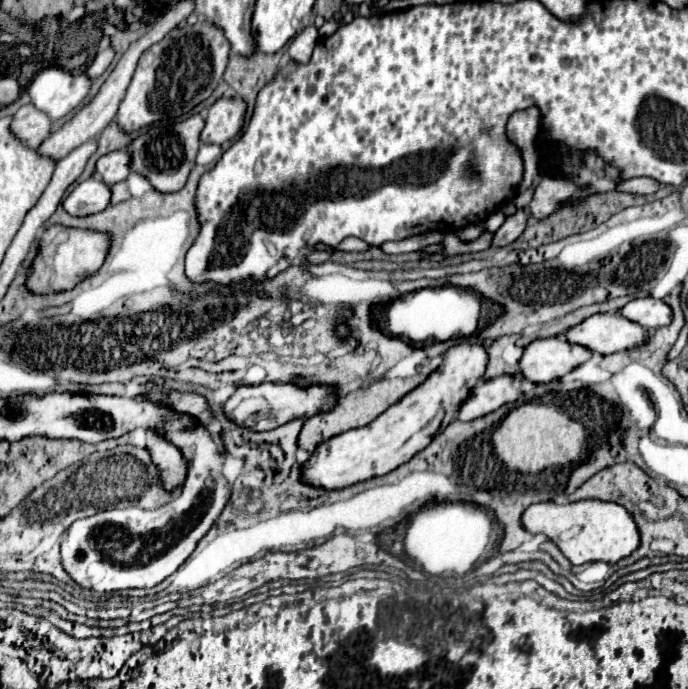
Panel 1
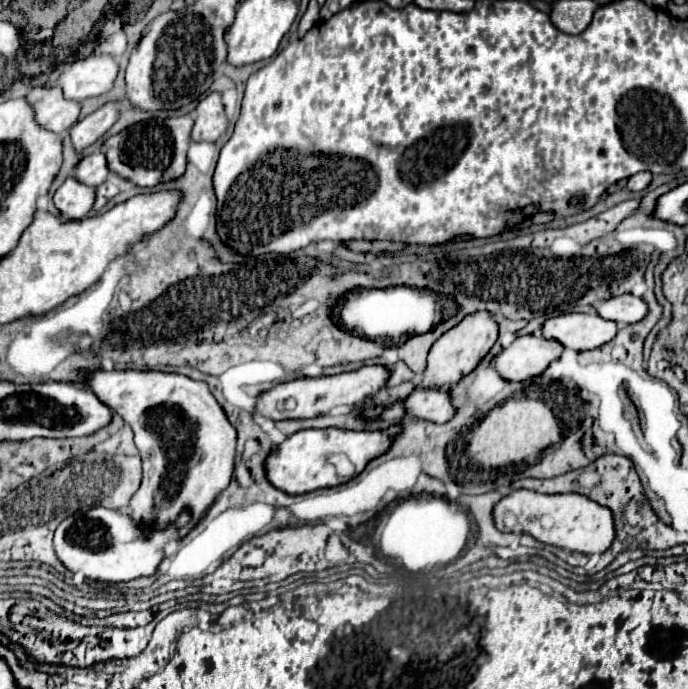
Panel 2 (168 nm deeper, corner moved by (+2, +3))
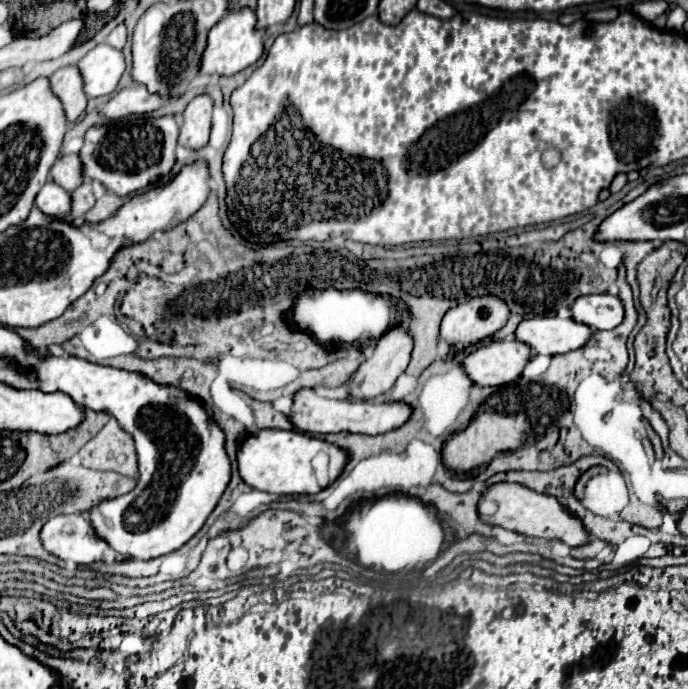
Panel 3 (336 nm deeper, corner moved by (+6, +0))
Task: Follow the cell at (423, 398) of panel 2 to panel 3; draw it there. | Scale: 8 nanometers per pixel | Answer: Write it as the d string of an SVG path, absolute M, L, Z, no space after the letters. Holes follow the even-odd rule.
M300 390L292 404L292 422L304 432L328 434L328 432L356 432L356 434L384 434L400 428L412 416L412 406L406 402L386 402L384 398L374 398L366 402L354 400L330 400L318 396L314 390Z

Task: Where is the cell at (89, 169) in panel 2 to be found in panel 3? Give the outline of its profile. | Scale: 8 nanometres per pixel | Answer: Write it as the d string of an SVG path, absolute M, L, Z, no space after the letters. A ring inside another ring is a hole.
M66 154L66 156L60 156L56 160L56 164L52 166L52 178L56 184L60 184L64 190L72 192L76 190L82 182L84 182L84 176L82 176L82 160L78 154Z

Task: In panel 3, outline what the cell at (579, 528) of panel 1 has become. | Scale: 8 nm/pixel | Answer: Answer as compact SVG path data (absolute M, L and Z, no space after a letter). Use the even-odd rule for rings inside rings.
M494 484L488 488L486 494L482 494L482 500L496 500L498 502L498 510L492 516L482 516L482 520L490 526L502 526L506 530L518 532L522 536L530 536L530 538L544 538L544 540L560 540L564 544L568 544L570 548L582 546L590 540L590 534L586 532L586 526L582 524L580 516L574 516L574 512L570 512L568 508L562 508L560 500L550 496L550 494L540 494L534 492L522 484Z

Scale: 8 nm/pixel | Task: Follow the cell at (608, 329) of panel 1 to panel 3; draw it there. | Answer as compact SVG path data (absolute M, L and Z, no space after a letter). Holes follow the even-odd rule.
M558 306L552 316L535 316L520 322L516 338L532 348L534 354L566 354L584 348L594 330L573 320L570 307Z

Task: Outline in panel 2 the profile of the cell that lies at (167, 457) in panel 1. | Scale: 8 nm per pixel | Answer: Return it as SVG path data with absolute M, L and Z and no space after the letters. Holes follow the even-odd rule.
M88 371L88 377L82 381L96 397L116 411L134 431L134 443L142 457L142 485L130 499L130 519L144 529L162 531L170 527L180 513L188 511L192 521L200 519L204 511L218 499L218 495L228 487L234 473L234 453L236 453L236 429L226 419L222 407L208 391L204 381L194 381L180 373L164 371Z

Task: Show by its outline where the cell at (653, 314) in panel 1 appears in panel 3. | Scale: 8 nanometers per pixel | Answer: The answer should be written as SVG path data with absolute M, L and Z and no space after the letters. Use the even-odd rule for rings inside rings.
M594 294L582 296L572 306L576 322L588 324L592 330L612 330L624 320L624 306L618 296Z

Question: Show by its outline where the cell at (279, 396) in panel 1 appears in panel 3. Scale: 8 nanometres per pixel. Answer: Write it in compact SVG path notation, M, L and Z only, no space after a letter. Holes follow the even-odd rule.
M396 326L392 328L390 332L386 332L378 344L376 344L376 350L372 354L372 358L364 360L360 364L360 368L350 376L350 380L344 384L346 386L346 392L348 392L348 398L354 398L354 400L372 400L372 398L378 398L382 394L386 394L396 378L404 372L404 368L408 366L410 362L410 352L412 352L412 338L408 336L408 332L402 328L402 326Z

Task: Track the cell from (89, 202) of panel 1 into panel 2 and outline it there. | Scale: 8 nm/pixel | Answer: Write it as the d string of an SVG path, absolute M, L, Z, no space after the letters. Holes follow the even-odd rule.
M68 177L54 193L54 205L60 211L64 221L82 219L86 213L90 213L94 205L94 187L82 185L80 181L74 181L74 177Z

